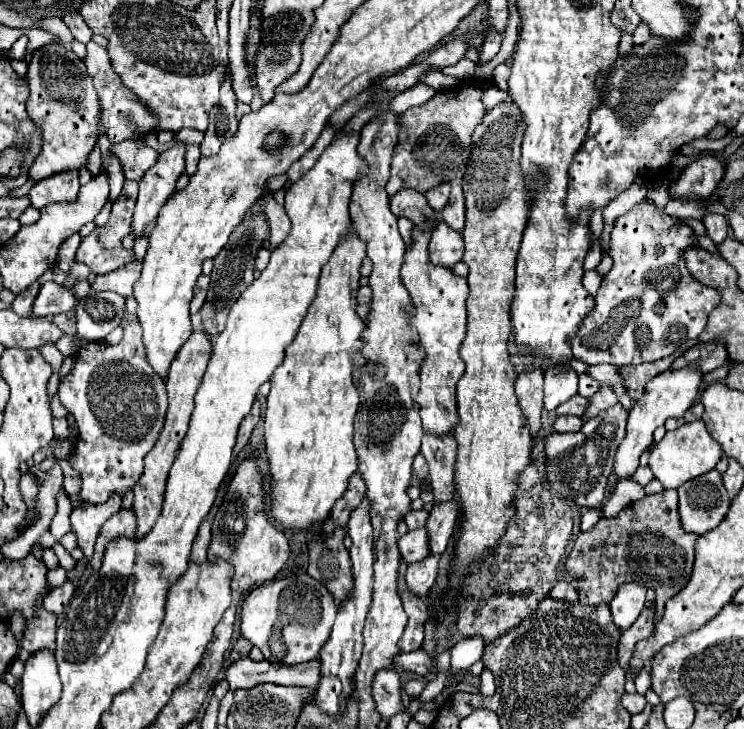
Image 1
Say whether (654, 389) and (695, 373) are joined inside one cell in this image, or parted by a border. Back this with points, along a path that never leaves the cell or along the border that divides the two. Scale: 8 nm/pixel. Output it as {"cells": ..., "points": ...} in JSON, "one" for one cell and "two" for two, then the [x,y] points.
{"cells":"one","points":[[674,382]]}

